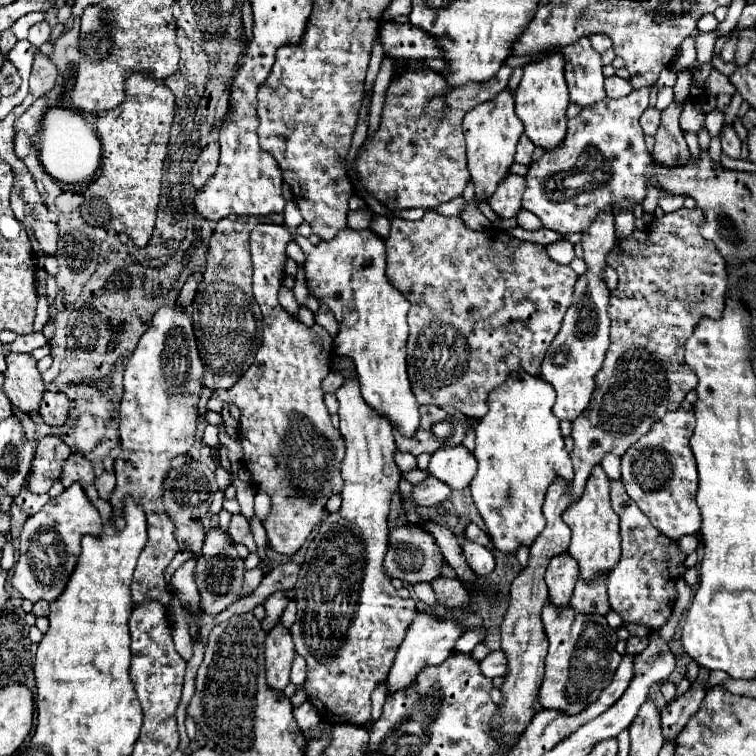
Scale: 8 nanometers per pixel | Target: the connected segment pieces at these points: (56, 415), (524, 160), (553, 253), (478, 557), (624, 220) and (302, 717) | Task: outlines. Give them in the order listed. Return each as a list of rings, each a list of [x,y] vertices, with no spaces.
[[[46,391],[40,403],[40,417],[48,425],[62,425],[68,417],[68,397],[64,393]]]
[[[522,135],[520,141],[518,141],[518,149],[516,149],[516,163],[522,163],[522,165],[528,165],[532,161],[532,151],[534,151],[534,143]]]
[[[556,241],[556,243],[550,243],[546,249],[548,249],[548,255],[558,263],[568,265],[574,259],[574,245],[570,241]]]
[[[466,541],[462,545],[462,551],[464,551],[464,557],[470,565],[470,569],[480,575],[480,577],[488,577],[492,571],[494,571],[494,555],[490,549],[478,545],[478,543],[470,543]]]
[[[618,213],[616,217],[616,237],[630,239],[634,233],[634,215],[632,213]]]
[[[304,701],[302,705],[294,707],[294,719],[300,729],[312,729],[320,723],[320,715],[310,701]]]

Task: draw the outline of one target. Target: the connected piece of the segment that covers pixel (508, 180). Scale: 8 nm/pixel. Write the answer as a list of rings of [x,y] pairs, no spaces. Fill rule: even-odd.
[[[506,173],[502,183],[498,183],[496,191],[488,197],[488,205],[494,209],[496,215],[502,217],[516,217],[516,213],[522,209],[522,193],[524,193],[526,181],[522,175]]]

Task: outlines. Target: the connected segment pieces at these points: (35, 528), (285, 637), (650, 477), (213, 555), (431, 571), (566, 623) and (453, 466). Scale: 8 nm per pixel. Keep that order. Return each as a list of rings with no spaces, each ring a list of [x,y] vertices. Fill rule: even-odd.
[[[72,483],[68,489],[64,489],[58,497],[50,499],[38,513],[34,513],[32,517],[26,519],[20,537],[18,537],[18,563],[14,567],[14,575],[10,579],[12,587],[24,597],[30,599],[32,603],[44,599],[44,601],[54,601],[58,599],[60,591],[64,591],[66,581],[78,561],[80,555],[80,537],[82,535],[100,535],[102,529],[102,519],[98,509],[90,503],[90,499],[86,497],[86,493],[82,493],[82,487],[78,483]]]
[[[276,623],[266,635],[266,679],[270,687],[282,691],[288,685],[292,661],[296,657],[294,637],[288,627]]]
[[[672,411],[664,415],[650,431],[622,455],[622,483],[628,495],[636,501],[640,511],[650,519],[650,523],[678,541],[684,535],[694,535],[700,529],[700,509],[694,501],[698,487],[698,473],[692,449],[688,439],[694,431],[694,413],[692,411]]]
[[[210,527],[204,539],[202,553],[196,559],[196,569],[194,569],[194,581],[200,591],[202,613],[218,615],[220,611],[228,609],[242,595],[244,573],[246,573],[244,559],[238,555],[234,543],[230,543],[230,535],[222,527]]]
[[[414,525],[396,527],[388,535],[388,553],[384,557],[384,571],[388,577],[402,579],[404,583],[418,583],[418,581],[430,581],[440,575],[442,565],[442,553],[436,545],[436,541],[422,529]]]
[[[546,603],[542,621],[550,645],[546,655],[546,675],[540,687],[540,703],[544,709],[560,709],[574,715],[582,711],[586,703],[598,699],[602,687],[610,683],[618,669],[622,655],[616,651],[616,631],[606,623],[606,617],[598,613],[578,613],[570,605],[558,607]]]
[[[456,445],[456,447],[438,449],[432,455],[428,467],[430,467],[430,475],[434,475],[436,479],[448,483],[452,489],[458,491],[468,487],[478,463],[472,451],[468,451],[464,445]]]

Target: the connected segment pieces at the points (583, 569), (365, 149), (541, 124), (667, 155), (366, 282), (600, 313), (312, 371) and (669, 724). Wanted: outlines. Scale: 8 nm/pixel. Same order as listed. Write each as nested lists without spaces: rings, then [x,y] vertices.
[[[600,465],[594,467],[584,495],[562,513],[562,519],[572,529],[568,551],[580,565],[580,577],[590,579],[598,573],[610,573],[620,559],[620,521],[610,503],[610,479]]]
[[[500,67],[500,71],[484,81],[484,83],[466,83],[462,87],[450,87],[446,85],[444,75],[432,71],[432,69],[406,69],[394,75],[392,83],[386,89],[384,97],[384,109],[380,127],[374,131],[374,135],[368,135],[362,147],[356,153],[354,169],[348,169],[354,173],[354,187],[356,193],[368,191],[368,195],[376,197],[380,203],[384,203],[388,209],[404,211],[404,209],[436,209],[440,203],[452,201],[454,197],[460,197],[470,173],[466,167],[466,143],[462,135],[462,115],[476,107],[478,103],[494,99],[498,91],[502,91],[508,85],[512,69]]]
[[[560,51],[544,53],[542,59],[524,65],[522,81],[516,89],[516,115],[524,123],[524,133],[546,149],[554,149],[566,135],[566,109],[568,109],[568,85],[564,79],[564,55]]]
[[[674,99],[662,111],[662,121],[660,121],[660,127],[654,135],[656,145],[652,151],[652,159],[660,167],[676,169],[676,167],[684,167],[690,161],[690,151],[688,151],[686,139],[682,135],[682,129],[678,125],[678,117],[680,117],[680,113],[688,101],[690,99],[684,99],[684,101]]]
[[[342,229],[332,241],[312,245],[302,235],[296,242],[306,255],[308,289],[332,309],[338,321],[336,351],[354,361],[366,403],[382,411],[402,435],[414,435],[420,423],[418,403],[410,391],[406,375],[406,313],[410,303],[386,279],[386,245],[370,229]]]
[[[602,215],[598,223],[592,223],[586,233],[582,233],[582,247],[584,247],[584,261],[588,265],[588,271],[578,277],[572,307],[566,311],[562,327],[558,335],[554,337],[548,355],[542,361],[542,379],[548,381],[556,389],[556,403],[554,403],[554,415],[558,419],[574,421],[590,403],[592,391],[594,391],[594,375],[602,367],[604,353],[610,343],[610,317],[608,317],[608,305],[610,305],[610,289],[604,281],[604,269],[606,269],[606,257],[616,245],[614,237],[614,215]]]
[[[258,223],[250,233],[254,297],[264,315],[264,341],[248,371],[228,389],[230,403],[242,411],[240,443],[244,447],[244,467],[250,471],[256,491],[272,499],[272,511],[264,521],[268,543],[286,555],[296,553],[304,545],[314,525],[322,519],[326,501],[342,491],[340,469],[346,455],[344,439],[330,421],[324,391],[320,389],[334,351],[332,337],[318,323],[312,327],[300,323],[278,301],[286,245],[292,239],[294,231],[270,223]]]
[[[700,667],[698,677],[692,683],[692,687],[682,697],[678,697],[676,701],[668,703],[662,709],[662,731],[664,731],[664,739],[676,739],[678,731],[698,711],[698,707],[700,707],[700,703],[702,703],[702,699],[706,695],[708,677],[710,677],[710,669]]]

